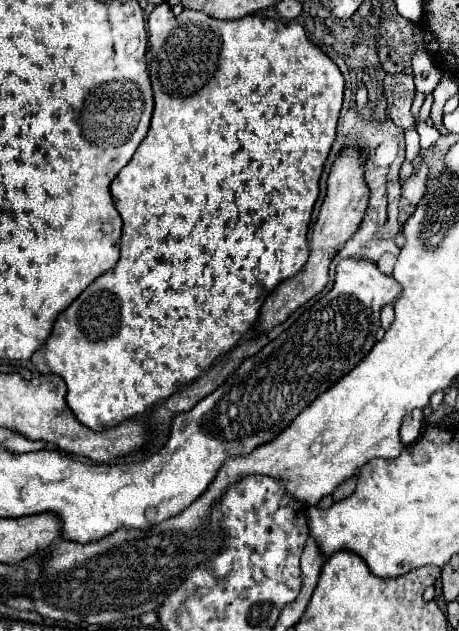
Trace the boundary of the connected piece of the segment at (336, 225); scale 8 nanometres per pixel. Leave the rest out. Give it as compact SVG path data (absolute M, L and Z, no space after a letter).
M346 148L342 150L340 158L334 162L330 176L328 176L328 192L326 198L320 206L320 214L314 222L312 228L312 238L310 238L310 258L304 264L304 268L298 272L298 276L292 276L278 284L268 298L264 300L256 324L256 334L266 334L274 326L282 324L296 308L304 306L310 298L320 294L326 284L328 284L328 266L332 256L344 246L344 242L356 232L360 226L360 220L364 218L364 212L368 208L368 188L364 182L364 166L360 164L360 152L356 148Z

